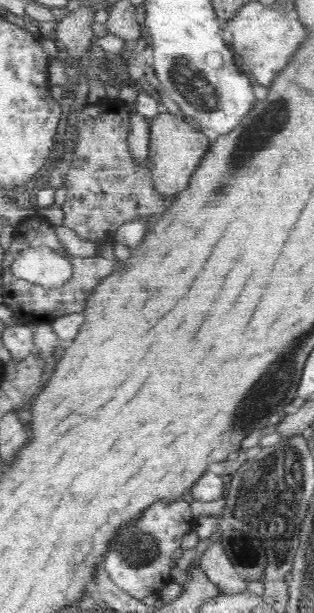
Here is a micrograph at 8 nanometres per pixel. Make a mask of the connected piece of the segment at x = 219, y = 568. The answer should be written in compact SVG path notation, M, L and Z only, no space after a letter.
M221 541L200 554L199 566L207 574L209 581L220 589L221 594L234 595L247 589L247 581L236 572Z

